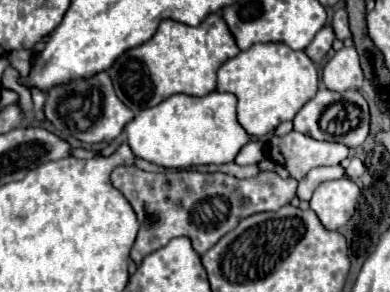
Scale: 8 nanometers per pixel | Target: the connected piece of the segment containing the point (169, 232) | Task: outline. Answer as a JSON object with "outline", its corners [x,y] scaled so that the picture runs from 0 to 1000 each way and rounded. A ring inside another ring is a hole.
{"outline":[[[344,565],[297,572],[282,620],[328,682],[359,757],[359,791],[333,860],[333,880],[349,901],[462,805],[482,812],[503,866],[518,873],[621,750],[672,723],[713,723],[723,702],[738,702],[759,668],[764,634],[759,613],[728,613],[713,592],[662,592],[646,613],[605,613],[579,592],[508,586],[374,592]]]}

